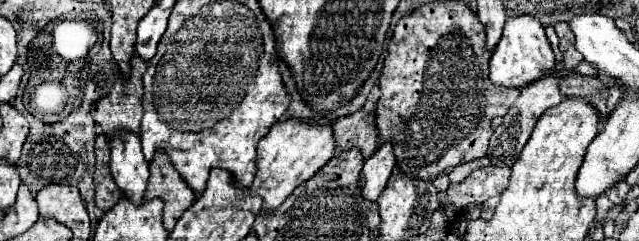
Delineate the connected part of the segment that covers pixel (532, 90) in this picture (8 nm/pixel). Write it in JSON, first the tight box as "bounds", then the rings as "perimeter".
{"bounds":[488,73,562,167],"perimeter":[[[552,73],[552,75],[548,75],[548,77],[540,79],[540,81],[530,83],[528,87],[524,87],[520,91],[520,97],[514,101],[514,105],[510,107],[510,111],[504,115],[502,127],[496,127],[496,131],[494,131],[494,135],[490,139],[488,159],[492,161],[492,165],[496,165],[496,167],[508,165],[510,167],[512,163],[516,163],[516,159],[520,157],[520,151],[524,149],[526,141],[530,139],[530,133],[532,133],[536,121],[540,119],[540,115],[544,111],[548,111],[550,107],[556,107],[562,101],[562,95],[560,95],[560,89],[558,89],[560,81],[562,81],[562,77],[556,75],[556,73]]]}

